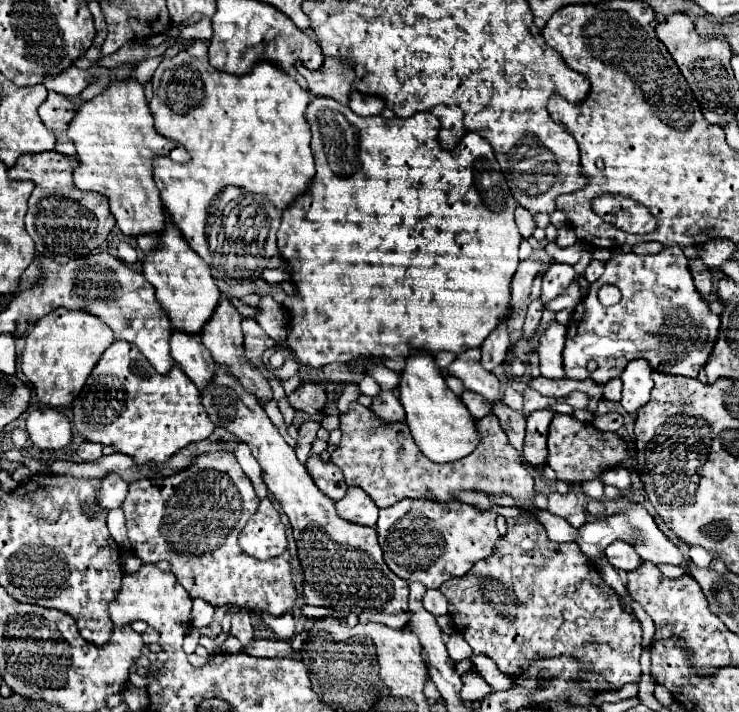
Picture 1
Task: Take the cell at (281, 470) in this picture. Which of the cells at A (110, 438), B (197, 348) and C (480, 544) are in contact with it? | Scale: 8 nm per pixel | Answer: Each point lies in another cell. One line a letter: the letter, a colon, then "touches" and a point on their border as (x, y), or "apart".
A: touches (206, 413)
B: touches (210, 379)
C: touches (386, 562)

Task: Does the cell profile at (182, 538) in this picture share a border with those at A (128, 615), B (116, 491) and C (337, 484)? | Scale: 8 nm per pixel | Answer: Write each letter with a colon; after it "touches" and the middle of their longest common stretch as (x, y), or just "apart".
A: touches (180, 583)
B: touches (126, 496)
C: apart

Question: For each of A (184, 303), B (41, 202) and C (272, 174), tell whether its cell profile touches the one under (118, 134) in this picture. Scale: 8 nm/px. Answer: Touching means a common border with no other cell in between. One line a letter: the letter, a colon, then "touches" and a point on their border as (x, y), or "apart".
A: touches (164, 227)
B: touches (93, 191)
C: touches (165, 157)

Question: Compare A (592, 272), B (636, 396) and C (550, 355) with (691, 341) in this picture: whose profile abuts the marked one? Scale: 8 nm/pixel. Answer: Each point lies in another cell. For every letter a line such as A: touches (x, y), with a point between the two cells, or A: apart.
A: touches (599, 276)
B: touches (636, 359)
C: touches (562, 353)

